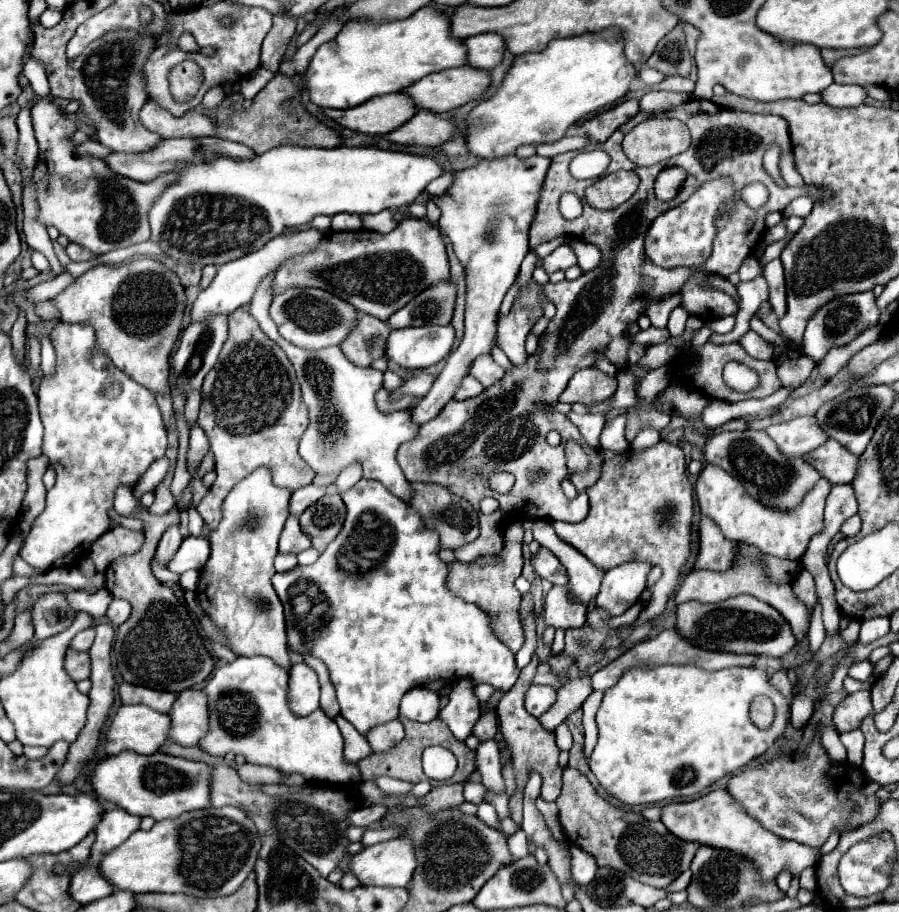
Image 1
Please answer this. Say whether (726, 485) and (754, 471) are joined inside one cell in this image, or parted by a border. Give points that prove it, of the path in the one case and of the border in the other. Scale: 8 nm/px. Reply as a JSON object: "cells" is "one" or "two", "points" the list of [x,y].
{"cells":"two","points":[[705,463],[719,466],[722,470],[728,472],[729,475],[737,478],[750,496],[763,502],[765,505],[790,509],[795,508],[798,504]]}

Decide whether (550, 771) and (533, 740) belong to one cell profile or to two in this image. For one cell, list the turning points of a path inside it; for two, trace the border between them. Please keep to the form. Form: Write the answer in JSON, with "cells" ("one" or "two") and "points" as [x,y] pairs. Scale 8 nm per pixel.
{"cells":"one","points":[[551,763]]}

